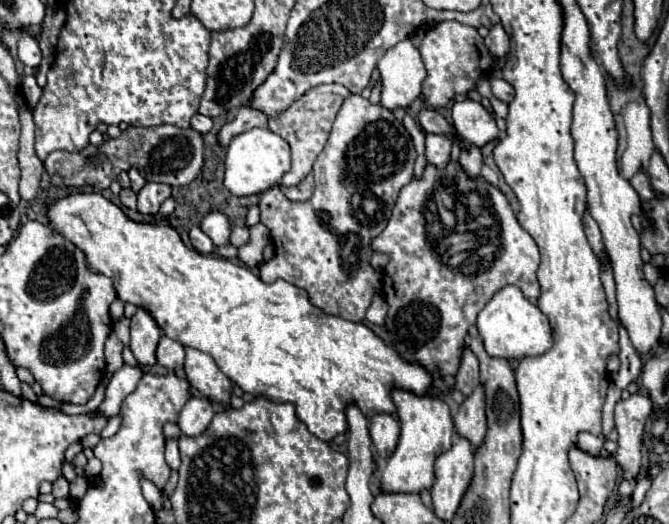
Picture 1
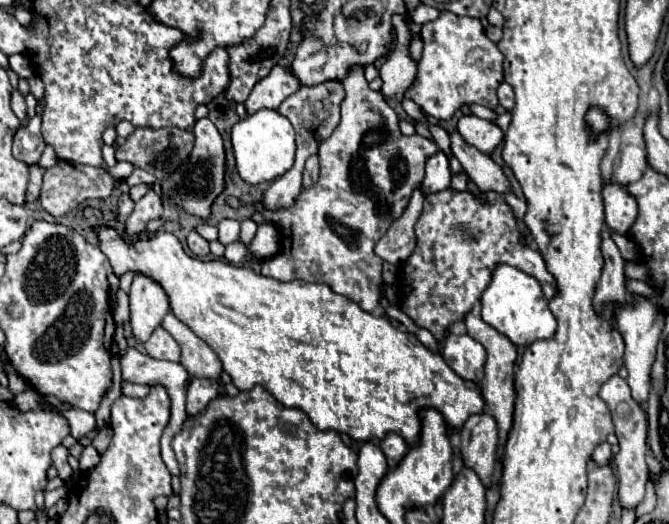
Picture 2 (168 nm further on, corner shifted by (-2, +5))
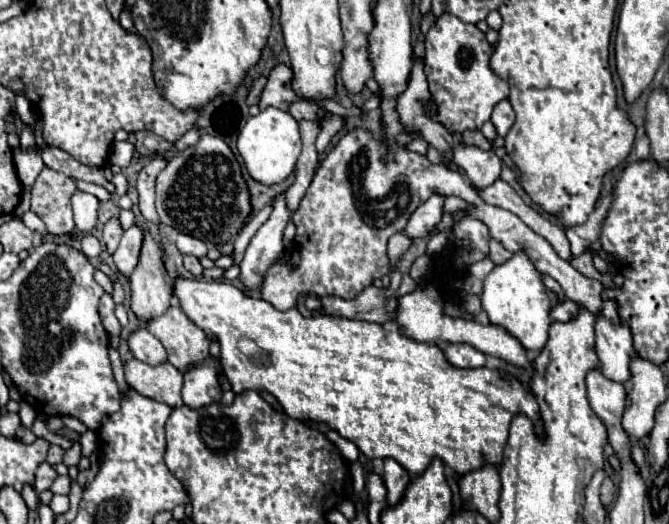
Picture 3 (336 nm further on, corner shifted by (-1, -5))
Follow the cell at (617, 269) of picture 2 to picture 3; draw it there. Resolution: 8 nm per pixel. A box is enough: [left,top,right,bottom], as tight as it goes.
[595,302,633,382]

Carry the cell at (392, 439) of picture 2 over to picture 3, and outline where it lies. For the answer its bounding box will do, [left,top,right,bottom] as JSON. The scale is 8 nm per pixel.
[383,458,411,506]

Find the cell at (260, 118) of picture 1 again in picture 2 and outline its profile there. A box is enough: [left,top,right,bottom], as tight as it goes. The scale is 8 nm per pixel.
[244,66,300,116]

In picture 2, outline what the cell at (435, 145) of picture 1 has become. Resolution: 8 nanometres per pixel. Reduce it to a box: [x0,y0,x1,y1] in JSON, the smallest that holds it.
[422,150,450,194]

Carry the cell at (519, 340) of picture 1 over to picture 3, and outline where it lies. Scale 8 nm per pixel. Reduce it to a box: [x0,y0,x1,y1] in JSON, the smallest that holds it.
[481,250,551,350]

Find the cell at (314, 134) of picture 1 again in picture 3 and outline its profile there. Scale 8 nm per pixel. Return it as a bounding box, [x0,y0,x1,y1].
[239,194,291,290]

